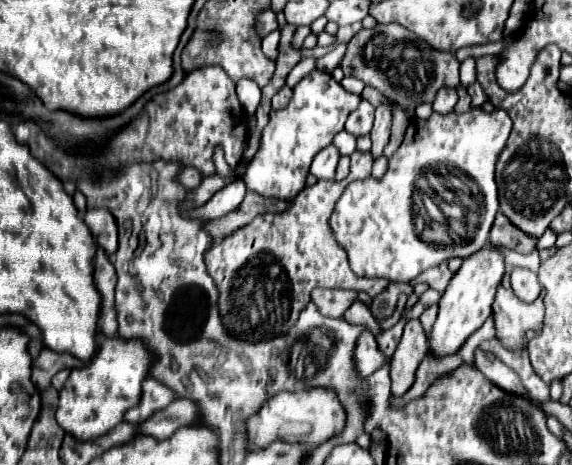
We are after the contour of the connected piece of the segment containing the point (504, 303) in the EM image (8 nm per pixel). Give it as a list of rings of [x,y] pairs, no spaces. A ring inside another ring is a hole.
[[[500,287],[494,301],[494,325],[496,337],[502,339],[504,345],[524,345],[526,337],[524,331],[533,330],[540,334],[543,329],[545,315],[543,288],[540,297],[534,303],[524,303],[514,297],[510,289]]]

